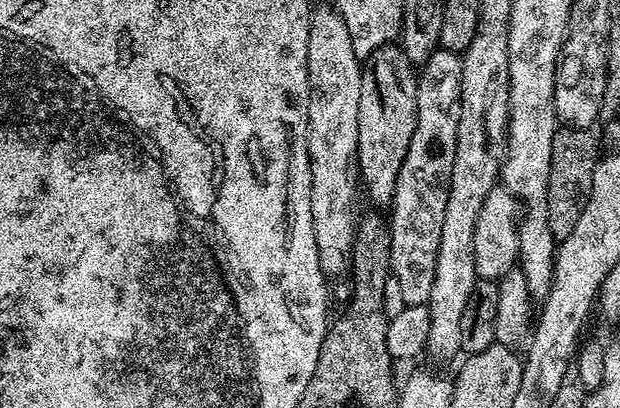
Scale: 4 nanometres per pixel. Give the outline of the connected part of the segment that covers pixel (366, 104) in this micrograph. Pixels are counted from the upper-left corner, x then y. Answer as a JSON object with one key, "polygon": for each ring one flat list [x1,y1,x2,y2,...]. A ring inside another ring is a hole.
{"polygon":[[399,43,383,44,378,50,363,57,360,77,362,90,358,94,358,142,355,167,362,192,368,195,372,206,391,205,398,182,398,170,406,150,410,150,410,138,414,138,414,126,418,122,417,65,406,58]]}

